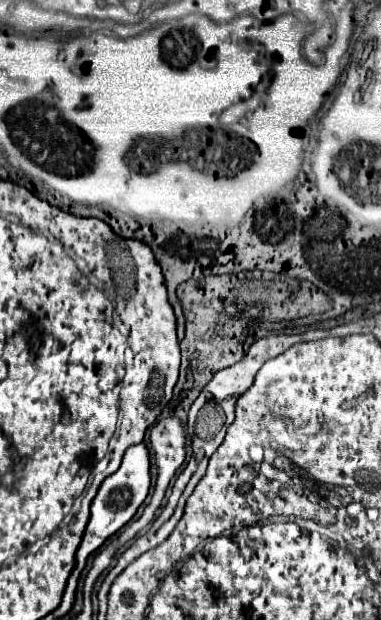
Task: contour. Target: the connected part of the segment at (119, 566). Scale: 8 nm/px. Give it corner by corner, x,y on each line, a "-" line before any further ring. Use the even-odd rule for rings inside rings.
149,534
149,536
139,536
119,558
117,558
117,564
111,568
111,572
105,576
105,582
103,582
103,586
101,586
101,590
99,590
99,594
107,594
107,588
109,588
109,584
113,582
113,578
125,568
125,566
129,566
135,558
139,558
143,552
147,552
149,548
153,548
153,538
151,538
153,534

